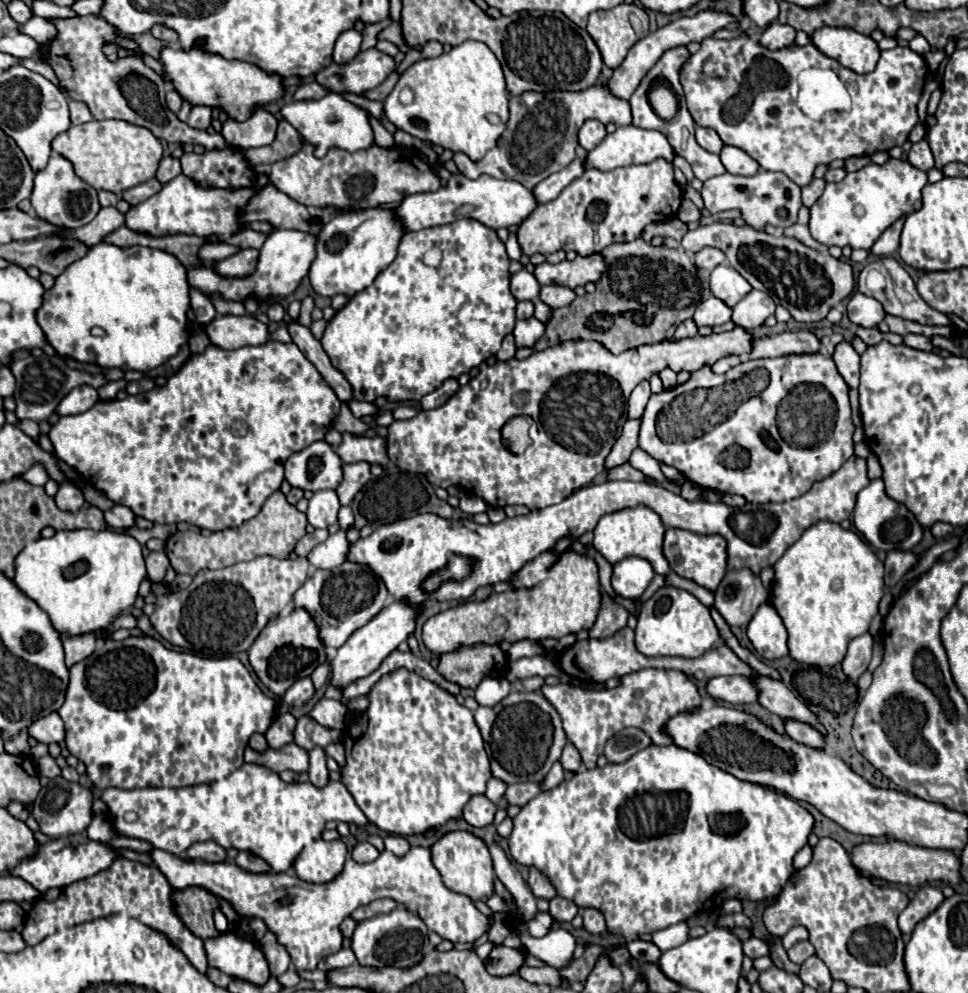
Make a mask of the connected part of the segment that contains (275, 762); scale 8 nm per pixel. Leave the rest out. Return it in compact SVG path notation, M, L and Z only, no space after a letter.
M294 742L288 744L286 748L280 750L264 750L264 752L256 752L250 746L244 752L244 762L248 764L258 764L258 766L266 766L274 772L282 772L282 770L294 770L294 772L306 772L306 764L308 764L308 756L304 748L298 748Z

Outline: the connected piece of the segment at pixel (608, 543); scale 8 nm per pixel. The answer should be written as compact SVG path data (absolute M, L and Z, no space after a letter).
M636 506L636 508L626 508L626 510L620 510L620 512L612 512L612 514L606 514L598 520L596 528L594 528L594 542L592 546L610 562L610 564L616 564L628 556L640 556L644 560L648 560L656 574L668 574L670 572L670 566L668 566L668 560L664 558L662 554L662 538L664 538L664 524L660 520L660 516L646 508L646 506Z

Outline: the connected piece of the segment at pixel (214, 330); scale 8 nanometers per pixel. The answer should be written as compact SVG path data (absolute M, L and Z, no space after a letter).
M216 316L206 328L212 344L224 350L236 350L242 346L260 346L268 342L268 324L256 320L254 316Z

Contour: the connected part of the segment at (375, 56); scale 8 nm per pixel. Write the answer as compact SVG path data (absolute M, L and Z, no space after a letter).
M370 48L358 52L348 64L332 62L316 74L316 82L334 94L364 94L380 86L394 68L394 58Z

